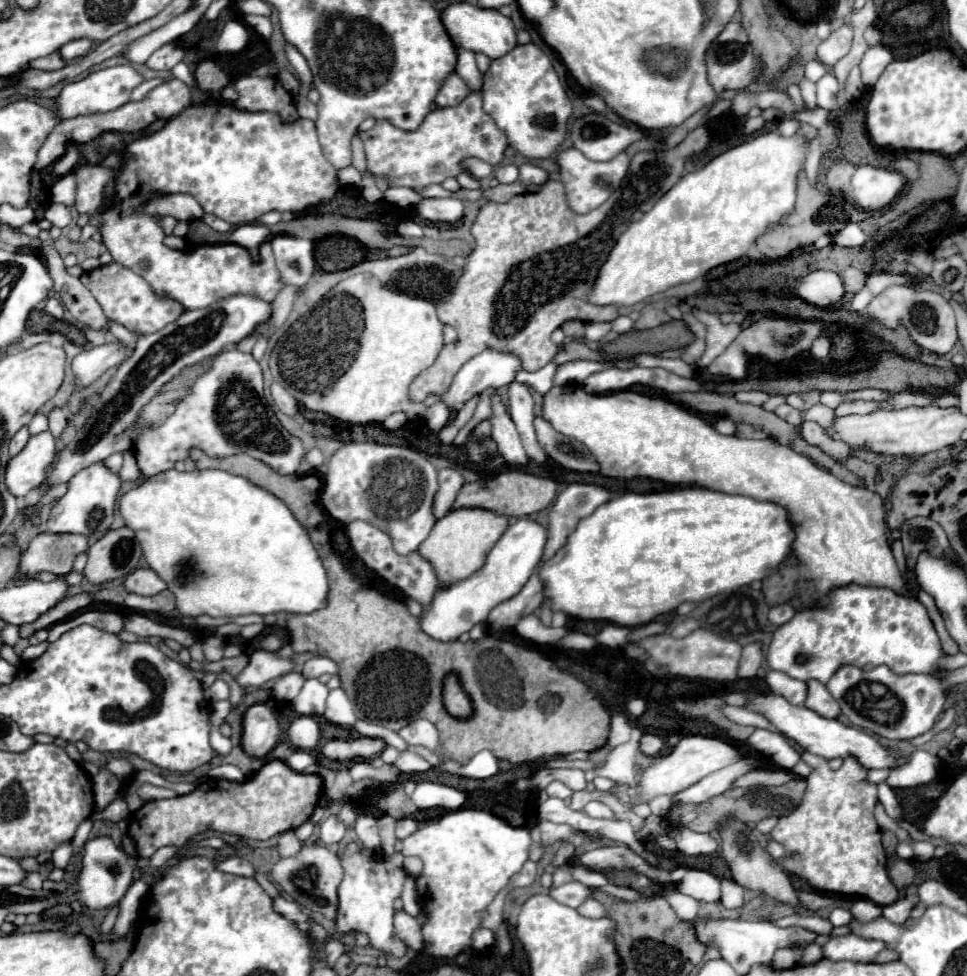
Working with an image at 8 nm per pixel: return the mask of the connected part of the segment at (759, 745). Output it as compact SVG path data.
M755 729L753 735L747 739L747 745L751 751L769 757L783 769L791 769L801 759L799 753L779 733L771 733L767 729Z

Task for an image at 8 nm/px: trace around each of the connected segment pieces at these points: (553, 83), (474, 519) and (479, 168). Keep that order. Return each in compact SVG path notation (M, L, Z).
M533 43L519 45L511 53L503 55L499 59L493 59L489 71L483 75L481 95L483 95L483 111L493 117L499 131L505 133L509 147L513 147L519 155L523 155L527 159L547 159L565 141L567 121L573 113L573 105L571 105L565 89L561 87L551 61L537 45L533 45Z
M457 509L451 515L441 517L429 537L419 545L419 555L431 563L439 579L439 587L451 587L485 565L487 553L495 547L505 533L509 519L485 509Z
M467 157L467 159L463 159L463 161L461 161L461 167L463 167L463 171L465 171L465 173L473 175L475 179L489 177L489 175L491 175L491 171L493 171L493 167L491 167L489 163L485 163L485 161L477 159L477 157Z

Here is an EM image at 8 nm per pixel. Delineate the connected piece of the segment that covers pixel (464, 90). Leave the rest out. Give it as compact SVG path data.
M451 73L449 79L443 83L441 91L435 97L435 105L437 107L455 107L459 105L459 101L463 101L469 95L469 87L465 85L465 81L457 75Z

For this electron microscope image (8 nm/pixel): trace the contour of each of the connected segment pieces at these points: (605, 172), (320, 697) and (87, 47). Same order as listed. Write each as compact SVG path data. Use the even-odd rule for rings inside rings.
M567 149L567 151L559 153L559 159L557 159L559 175L561 175L561 181L565 185L569 207L575 213L589 213L589 211L597 209L601 203L605 203L609 199L609 195L621 185L623 177L627 175L629 161L631 159L629 159L627 153L621 153L615 159L605 161L605 163L591 161L591 159L583 157L583 153L579 153L577 149ZM623 165L625 165L625 173L623 173Z
M317 679L305 681L301 693L293 699L293 709L299 715L323 715L325 711L325 699L329 689L319 683Z
M75 39L75 41L69 41L67 45L63 45L59 49L61 57L65 61L71 61L71 59L79 59L79 57L85 57L91 49L93 49L93 41L91 39Z

